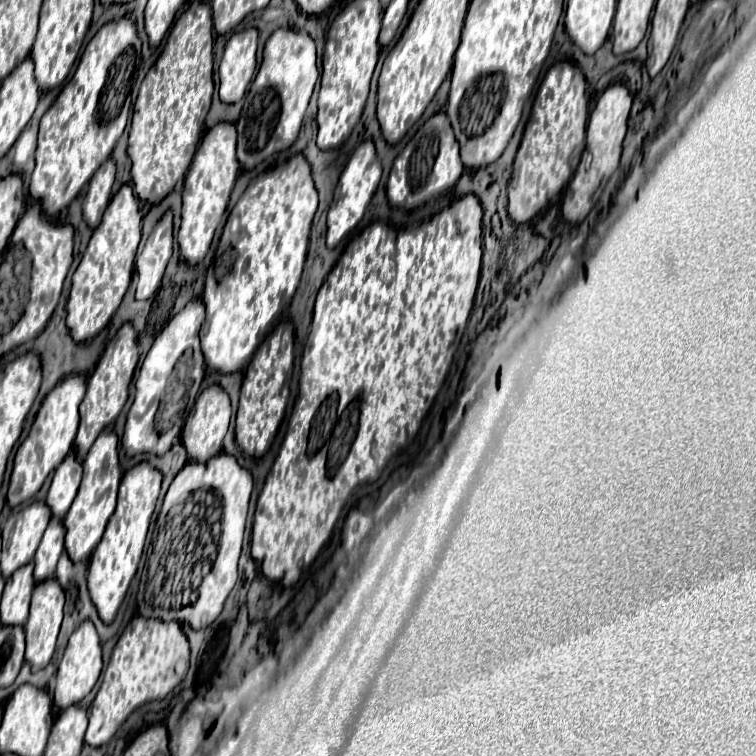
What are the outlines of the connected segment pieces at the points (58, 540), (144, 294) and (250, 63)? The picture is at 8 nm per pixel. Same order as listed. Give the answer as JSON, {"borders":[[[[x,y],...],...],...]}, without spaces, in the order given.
{"borders":[[[[52,518],[44,532],[44,538],[36,550],[36,556],[34,556],[36,582],[54,578],[56,564],[58,564],[58,558],[62,556],[62,552],[64,552],[64,526],[58,518]]],[[[172,212],[164,214],[164,218],[156,224],[150,234],[142,254],[136,258],[138,270],[138,290],[136,300],[148,300],[160,288],[166,264],[172,256]]],[[[256,28],[236,32],[228,40],[220,64],[220,100],[224,104],[234,104],[244,98],[256,74],[256,48],[258,48]]]]}

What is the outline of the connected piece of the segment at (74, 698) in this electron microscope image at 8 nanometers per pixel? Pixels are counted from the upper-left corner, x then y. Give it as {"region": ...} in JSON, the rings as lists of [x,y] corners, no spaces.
{"region":[[[90,620],[80,624],[80,628],[70,636],[64,658],[58,666],[58,676],[56,676],[56,692],[54,692],[54,704],[62,710],[72,704],[78,704],[84,696],[88,696],[98,682],[102,672],[102,646],[98,632]]]}

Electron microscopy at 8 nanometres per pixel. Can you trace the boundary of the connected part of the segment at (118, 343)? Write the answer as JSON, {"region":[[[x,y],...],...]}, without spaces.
{"region":[[[124,324],[118,334],[114,336],[114,340],[108,342],[94,374],[88,380],[88,392],[80,404],[80,428],[76,434],[76,456],[78,460],[86,458],[86,452],[90,450],[90,446],[94,444],[94,440],[98,438],[98,434],[108,428],[118,414],[122,412],[126,400],[128,400],[128,386],[134,374],[134,368],[138,364],[138,344],[136,344],[136,332],[132,328],[132,324]]]}

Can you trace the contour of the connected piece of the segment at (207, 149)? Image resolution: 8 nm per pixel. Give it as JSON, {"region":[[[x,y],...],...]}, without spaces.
{"region":[[[222,122],[216,124],[212,130],[206,132],[204,140],[198,146],[194,162],[184,178],[182,190],[182,224],[178,230],[178,244],[182,260],[194,268],[198,262],[204,260],[214,232],[226,212],[230,192],[234,188],[236,176],[240,172],[240,164],[236,158],[236,128],[234,124]]]}

